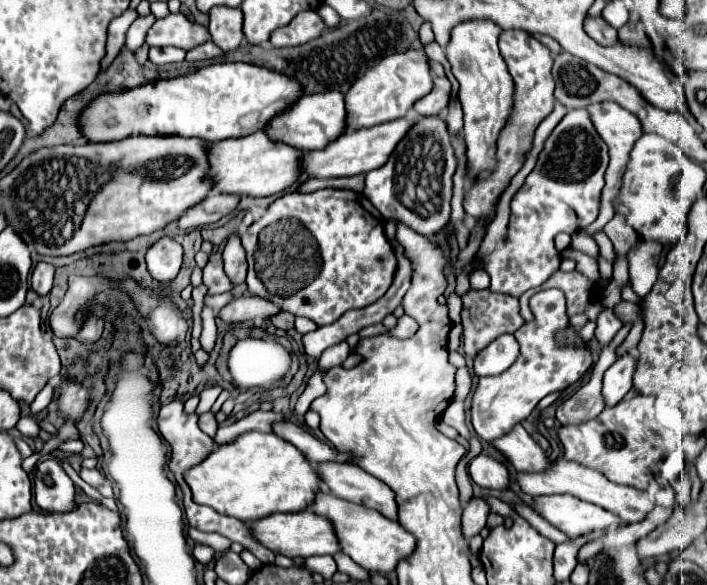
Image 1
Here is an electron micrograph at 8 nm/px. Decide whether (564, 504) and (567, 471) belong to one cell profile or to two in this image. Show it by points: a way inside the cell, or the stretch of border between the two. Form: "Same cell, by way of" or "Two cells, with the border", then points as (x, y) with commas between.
Two cells, with the border (534, 496), (573, 495), (573, 497), (578, 497), (583, 501), (600, 505), (603, 509), (611, 511), (611, 513), (616, 513), (624, 521), (624, 524)

